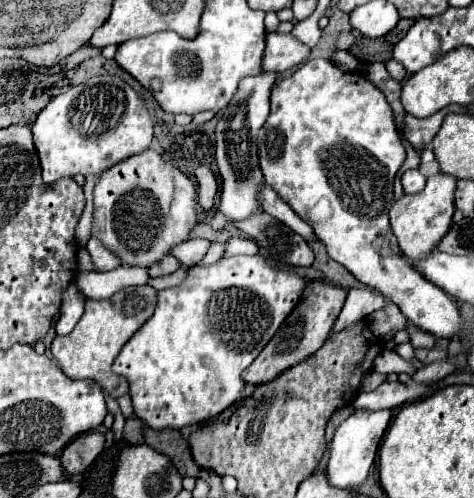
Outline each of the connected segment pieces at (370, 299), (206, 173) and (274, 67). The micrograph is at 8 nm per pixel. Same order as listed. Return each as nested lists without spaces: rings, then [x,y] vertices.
[[[360,286],[360,288],[348,290],[346,304],[344,304],[344,308],[342,308],[342,312],[340,312],[340,316],[338,316],[332,332],[350,326],[356,320],[366,318],[366,316],[370,316],[376,310],[382,310],[384,304],[386,304],[384,296],[378,294],[376,290],[368,288],[368,286]]]
[[[198,166],[194,170],[194,174],[196,174],[196,180],[198,180],[198,204],[204,210],[214,208],[216,192],[218,192],[218,182],[216,182],[212,170],[208,166]]]
[[[270,32],[266,40],[266,52],[264,52],[264,68],[270,72],[286,72],[310,56],[310,46],[302,44],[292,34],[280,34]]]

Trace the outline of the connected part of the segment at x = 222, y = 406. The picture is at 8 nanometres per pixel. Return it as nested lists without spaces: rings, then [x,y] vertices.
[[[256,254],[230,256],[210,266],[196,266],[188,272],[184,282],[158,292],[154,316],[124,344],[112,366],[116,374],[126,376],[130,382],[136,416],[154,430],[180,430],[184,426],[206,422],[238,402],[246,388],[242,372],[276,334],[282,320],[300,300],[304,286],[304,278],[292,272],[276,270],[260,254]]]

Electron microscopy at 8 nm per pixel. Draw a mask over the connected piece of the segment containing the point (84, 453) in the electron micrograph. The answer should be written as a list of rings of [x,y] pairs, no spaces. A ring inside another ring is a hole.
[[[88,432],[74,438],[62,452],[62,466],[68,474],[84,472],[102,452],[106,436],[102,432]]]

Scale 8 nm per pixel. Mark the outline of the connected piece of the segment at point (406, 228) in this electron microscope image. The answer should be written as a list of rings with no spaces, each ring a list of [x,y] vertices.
[[[438,172],[434,176],[428,176],[426,188],[420,190],[418,194],[402,196],[398,198],[392,208],[390,208],[390,228],[404,252],[406,258],[418,260],[424,258],[428,252],[432,252],[450,228],[452,214],[454,214],[454,190],[456,190],[458,178]]]

